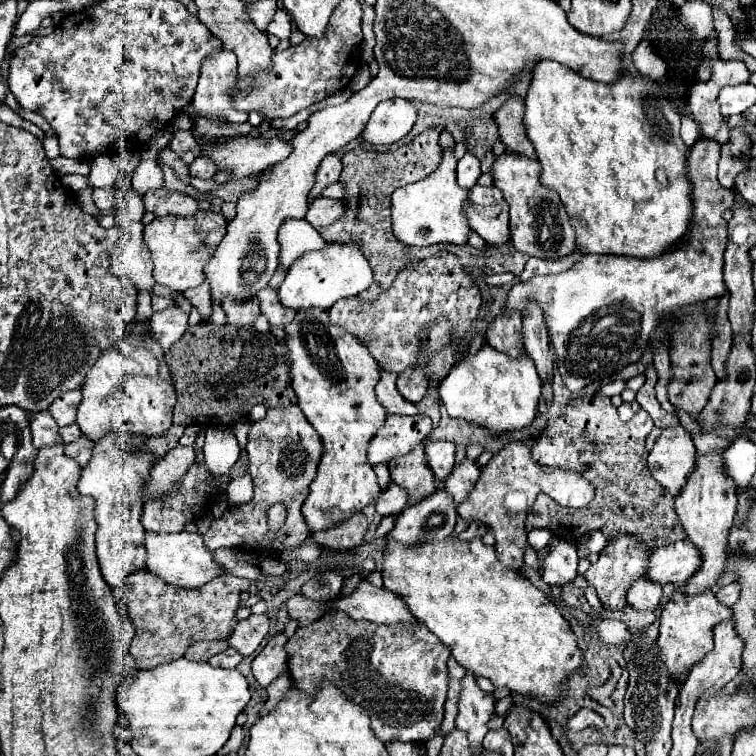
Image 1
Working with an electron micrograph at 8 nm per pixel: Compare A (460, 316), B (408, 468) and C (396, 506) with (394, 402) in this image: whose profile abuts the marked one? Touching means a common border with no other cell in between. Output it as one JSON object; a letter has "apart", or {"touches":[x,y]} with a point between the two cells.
{"A":{"touches":[389,370]},"B":"apart","C":"apart"}

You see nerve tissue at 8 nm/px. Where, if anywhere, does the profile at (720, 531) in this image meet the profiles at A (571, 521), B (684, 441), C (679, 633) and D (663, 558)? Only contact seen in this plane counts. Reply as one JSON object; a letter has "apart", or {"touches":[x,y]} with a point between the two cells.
{"A":{"touches":[679,518]},"B":{"touches":[688,476]},"C":{"touches":[695,593]},"D":{"touches":[701,556]}}

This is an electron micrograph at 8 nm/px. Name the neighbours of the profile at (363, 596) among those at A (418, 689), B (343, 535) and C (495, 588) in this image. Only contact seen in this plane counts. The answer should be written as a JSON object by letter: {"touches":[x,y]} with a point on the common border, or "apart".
{"A":{"touches":[374,622]},"B":"apart","C":{"touches":[405,603]}}

